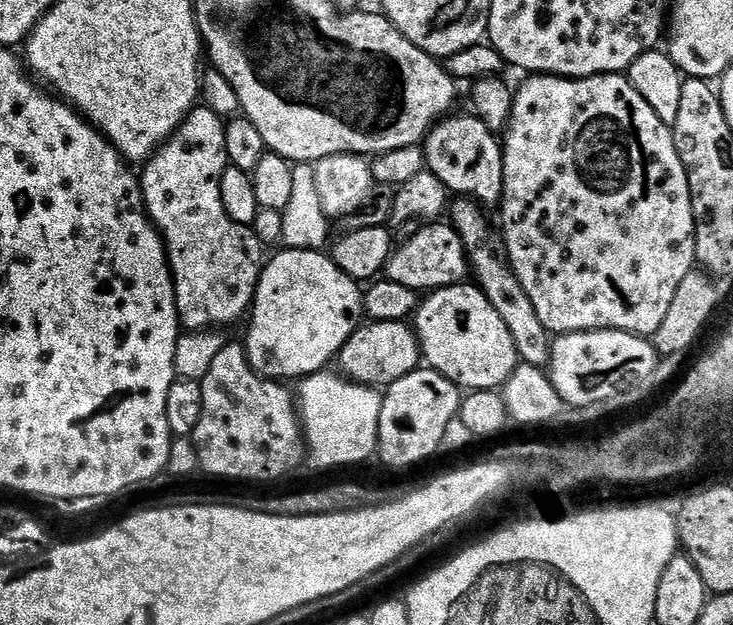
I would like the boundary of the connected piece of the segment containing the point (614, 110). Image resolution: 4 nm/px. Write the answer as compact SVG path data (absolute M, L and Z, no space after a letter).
M532 74L527 77L528 81L519 89L515 89L512 97L512 113L508 119L508 126L502 133L502 147L504 149L504 196L499 202L500 216L504 219L504 241L502 247L507 255L508 263L511 264L514 274L518 278L518 282L522 286L522 290L526 290L526 298L530 298L530 303L534 306L534 310L538 310L538 319L542 322L542 326L546 326L549 334L556 336L565 336L571 332L601 332L602 330L615 330L615 332L629 332L635 336L652 338L662 322L669 313L670 306L673 305L674 294L678 291L678 286L688 274L697 267L696 250L698 241L696 238L696 207L692 205L692 191L690 190L690 182L688 181L688 172L684 169L682 158L678 154L678 150L674 146L674 132L669 125L662 122L662 118L658 118L658 114L654 114L654 110L650 110L650 102L646 102L646 98L642 98L642 94L638 94L638 90L634 90L634 86L630 86L627 75L609 74L607 76L584 76L580 80L574 80L566 76L546 76L543 74Z

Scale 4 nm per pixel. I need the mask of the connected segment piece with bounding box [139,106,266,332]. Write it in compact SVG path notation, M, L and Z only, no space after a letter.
M197 106L193 108L191 114L180 123L180 128L175 132L168 141L159 148L152 159L143 165L142 175L139 177L140 189L144 195L144 204L148 208L148 216L152 223L156 225L156 231L164 237L164 248L168 252L168 267L172 270L172 281L176 287L176 309L180 315L181 329L189 332L207 332L209 330L223 329L223 324L232 324L235 320L243 321L249 315L252 307L252 299L256 297L256 287L260 281L260 275L266 263L266 246L254 234L251 226L234 222L230 214L226 214L226 206L222 206L222 174L230 166L228 154L226 152L226 130L224 129L225 121L214 110Z

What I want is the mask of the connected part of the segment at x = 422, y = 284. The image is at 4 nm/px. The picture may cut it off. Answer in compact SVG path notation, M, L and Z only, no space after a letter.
M428 222L420 227L414 238L410 238L393 251L392 257L388 259L386 276L387 279L398 282L398 286L435 290L465 283L469 272L468 249L464 247L462 238L451 223Z

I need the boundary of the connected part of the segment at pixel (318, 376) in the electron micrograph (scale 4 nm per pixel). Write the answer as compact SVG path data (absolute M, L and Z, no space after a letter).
M315 372L313 376L303 377L298 384L298 407L300 422L304 425L306 460L316 468L348 468L351 464L360 464L367 456L377 455L380 443L378 422L382 410L381 393L333 372Z

